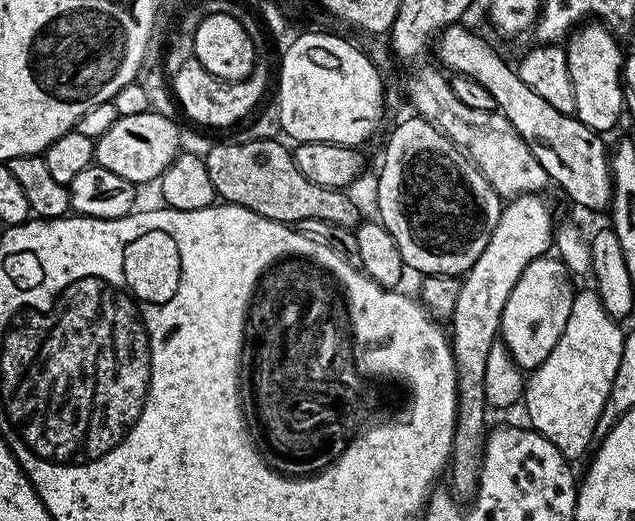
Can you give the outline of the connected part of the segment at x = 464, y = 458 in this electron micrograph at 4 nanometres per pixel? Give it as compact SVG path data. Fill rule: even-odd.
M538 193L521 194L502 207L486 248L462 279L455 312L449 319L450 346L457 374L457 416L450 454L449 492L461 505L471 502L477 494L482 472L485 437L489 431L488 425L485 426L488 407L484 394L485 366L491 344L500 333L503 308L523 269L531 260L544 257L552 249L555 240L555 221L548 204L541 197Z

